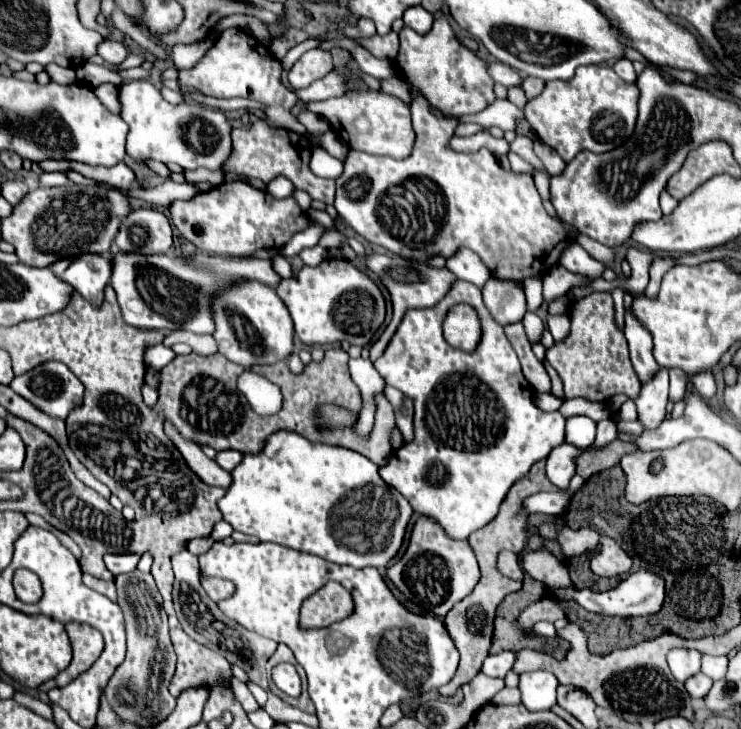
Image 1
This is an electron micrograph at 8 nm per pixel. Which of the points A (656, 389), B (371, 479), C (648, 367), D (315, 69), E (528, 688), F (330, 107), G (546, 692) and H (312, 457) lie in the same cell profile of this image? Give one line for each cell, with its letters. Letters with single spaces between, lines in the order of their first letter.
A
B H
C
D
E G
F

